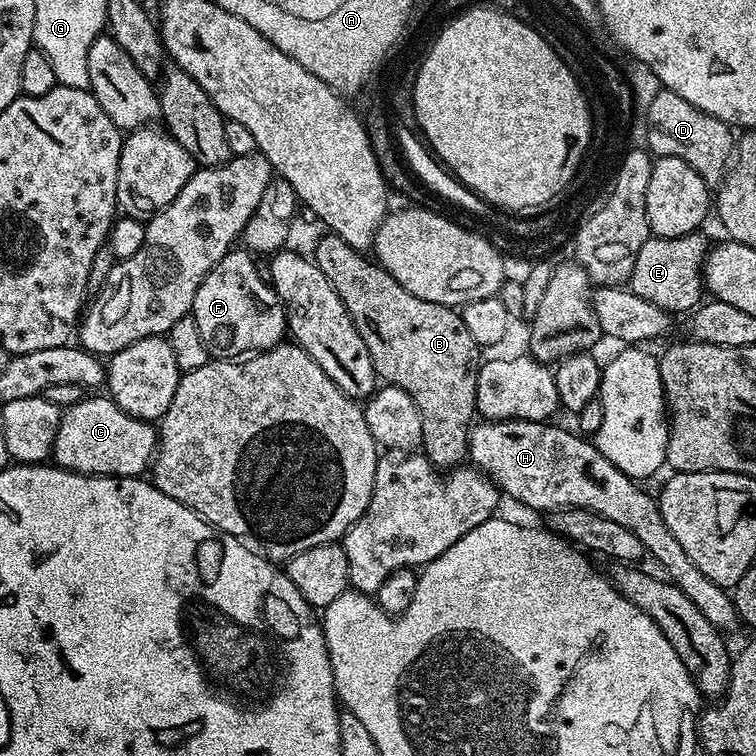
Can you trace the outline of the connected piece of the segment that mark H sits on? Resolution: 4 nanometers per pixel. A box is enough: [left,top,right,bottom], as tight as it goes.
[466,420,738,630]

